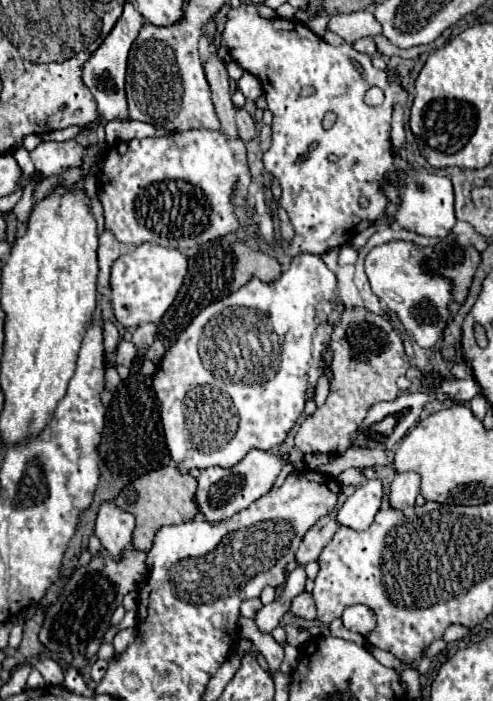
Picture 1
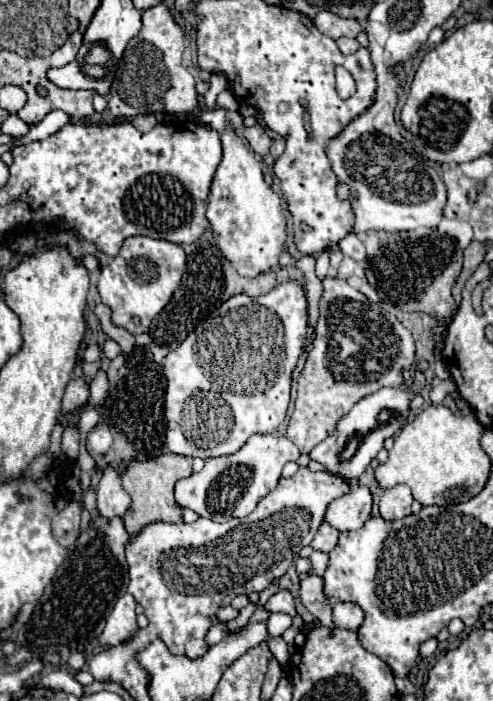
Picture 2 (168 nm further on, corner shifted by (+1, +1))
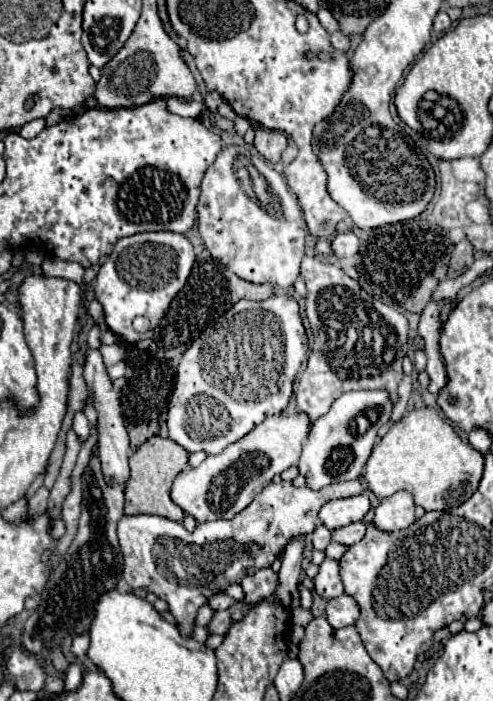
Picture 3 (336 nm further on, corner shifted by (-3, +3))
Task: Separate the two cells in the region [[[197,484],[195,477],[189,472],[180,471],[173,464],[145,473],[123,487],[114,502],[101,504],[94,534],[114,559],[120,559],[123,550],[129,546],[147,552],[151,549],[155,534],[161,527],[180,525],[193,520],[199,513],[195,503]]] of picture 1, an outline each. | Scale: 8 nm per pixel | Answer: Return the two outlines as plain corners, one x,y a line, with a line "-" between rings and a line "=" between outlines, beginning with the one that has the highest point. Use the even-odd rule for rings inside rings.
172,464
145,473
123,487
114,502
135,517
135,528
132,534
134,549
147,552
151,549
155,534
161,527
180,525
194,519
193,517
199,513
195,503
197,484
198,481
189,472
182,472
=
105,502
99,507
94,534
112,558
120,559
123,550
132,546
134,528
135,517
115,502

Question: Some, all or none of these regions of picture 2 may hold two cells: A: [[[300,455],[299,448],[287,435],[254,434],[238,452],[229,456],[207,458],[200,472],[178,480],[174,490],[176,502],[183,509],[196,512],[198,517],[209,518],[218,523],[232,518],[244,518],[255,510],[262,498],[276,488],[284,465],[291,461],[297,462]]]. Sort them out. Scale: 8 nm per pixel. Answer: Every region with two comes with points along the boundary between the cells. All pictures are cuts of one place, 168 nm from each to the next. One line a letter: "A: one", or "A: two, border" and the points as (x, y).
A: one

